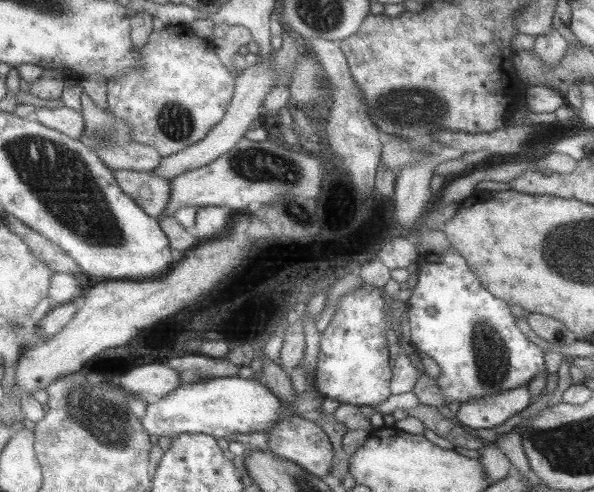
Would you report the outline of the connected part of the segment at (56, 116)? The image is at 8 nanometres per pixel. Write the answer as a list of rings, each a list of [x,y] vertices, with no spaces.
[[[38,107],[37,121],[45,127],[60,131],[71,139],[80,139],[84,132],[84,121],[82,113],[74,111],[69,107],[57,107],[57,109],[47,109],[47,107]]]

